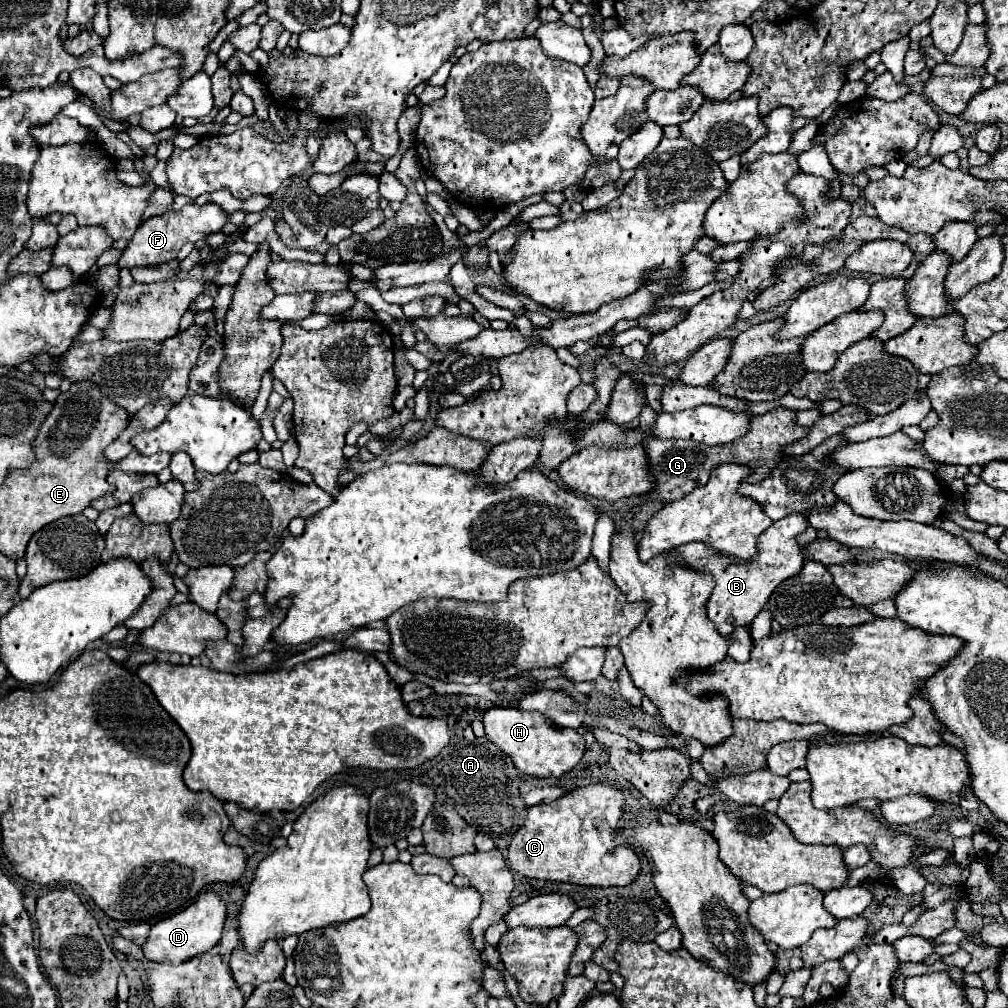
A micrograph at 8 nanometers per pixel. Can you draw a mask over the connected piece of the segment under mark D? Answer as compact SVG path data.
M213 891L201 893L199 899L191 907L167 917L167 919L161 919L151 927L149 941L145 943L143 953L153 963L171 963L171 965L185 963L185 961L197 957L199 953L211 951L219 943L225 917L227 917L227 913L225 913L223 899Z

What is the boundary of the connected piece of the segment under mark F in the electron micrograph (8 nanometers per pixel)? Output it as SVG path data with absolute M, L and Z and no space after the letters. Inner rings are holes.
M207 203L203 207L199 205L185 205L179 211L167 211L163 215L151 217L147 221L143 221L137 229L137 233L129 239L129 243L125 245L121 257L119 257L119 267L151 267L151 265L159 265L165 261L171 261L177 257L179 249L185 243L197 243L201 239L205 239L207 235L221 231L221 227L227 223L227 213L217 205L217 203Z

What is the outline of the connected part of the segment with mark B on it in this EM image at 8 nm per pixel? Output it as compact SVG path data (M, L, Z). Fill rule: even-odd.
M791 513L783 519L779 519L777 523L773 523L767 529L767 531L773 531L773 543L765 541L759 547L759 553L757 553L757 557L753 557L753 561L735 561L735 559L723 557L703 543L681 545L677 549L671 549L667 555L677 565L685 565L685 567L691 567L701 573L707 571L715 577L715 591L707 601L707 617L715 623L719 633L729 635L737 627L751 625L751 621L757 617L757 613L765 607L765 603L767 603L769 595L775 591L775 587L781 581L785 581L787 577L793 577L801 571L805 559L801 555L799 543L795 541L795 535L805 531L807 525L809 523L807 523L805 515L801 515L801 513Z

